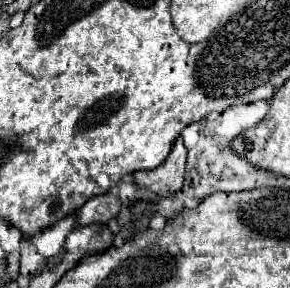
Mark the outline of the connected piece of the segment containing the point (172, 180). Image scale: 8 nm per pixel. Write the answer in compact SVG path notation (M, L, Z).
M176 138L168 158L154 170L134 172L134 180L138 186L146 186L160 196L170 196L182 188L186 170L186 148L182 138Z

